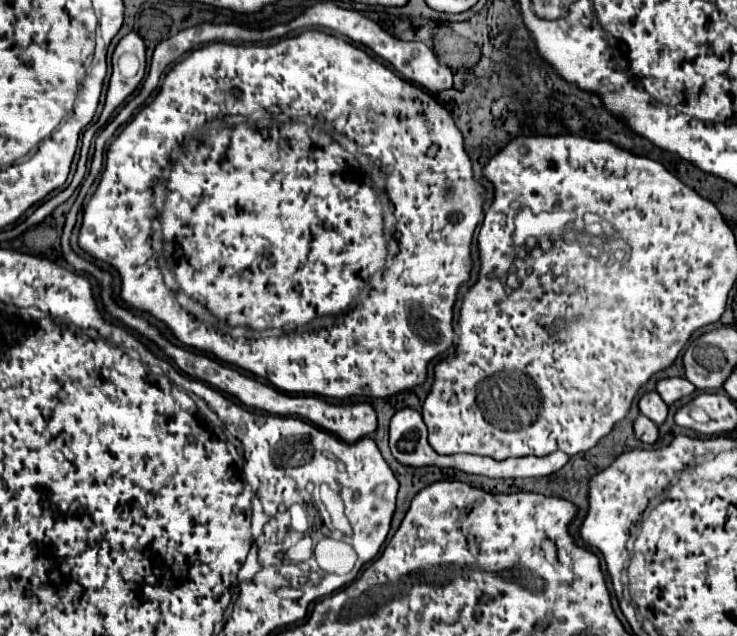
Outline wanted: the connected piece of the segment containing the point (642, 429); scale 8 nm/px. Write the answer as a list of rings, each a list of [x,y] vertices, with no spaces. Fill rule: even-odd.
[[[639,414],[633,422],[633,430],[635,430],[635,436],[641,440],[641,442],[647,442],[647,444],[653,444],[659,436],[657,432],[657,424],[653,424],[653,420],[649,420],[645,414]]]

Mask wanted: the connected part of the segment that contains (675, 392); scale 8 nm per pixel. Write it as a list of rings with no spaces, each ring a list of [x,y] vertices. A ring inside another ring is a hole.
[[[679,376],[663,378],[657,382],[657,392],[665,400],[665,404],[673,404],[675,400],[689,396],[693,390],[695,390],[695,386],[687,378],[679,378]]]

